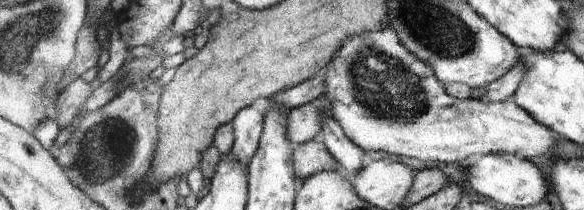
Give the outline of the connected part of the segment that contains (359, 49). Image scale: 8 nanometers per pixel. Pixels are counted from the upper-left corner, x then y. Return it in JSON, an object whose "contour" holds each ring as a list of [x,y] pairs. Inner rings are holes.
{"contour":[[[395,30],[367,32],[365,36],[353,36],[345,48],[341,48],[341,56],[331,63],[333,68],[323,70],[325,74],[325,96],[330,100],[331,116],[341,125],[349,140],[357,143],[365,152],[383,150],[397,156],[418,158],[423,162],[443,162],[453,164],[469,158],[471,154],[503,154],[518,155],[522,159],[531,160],[537,156],[554,159],[557,135],[549,127],[540,124],[515,101],[486,102],[482,99],[458,99],[445,92],[433,74],[430,64],[410,53],[401,44]],[[371,42],[389,42],[387,54],[375,54]]]}

